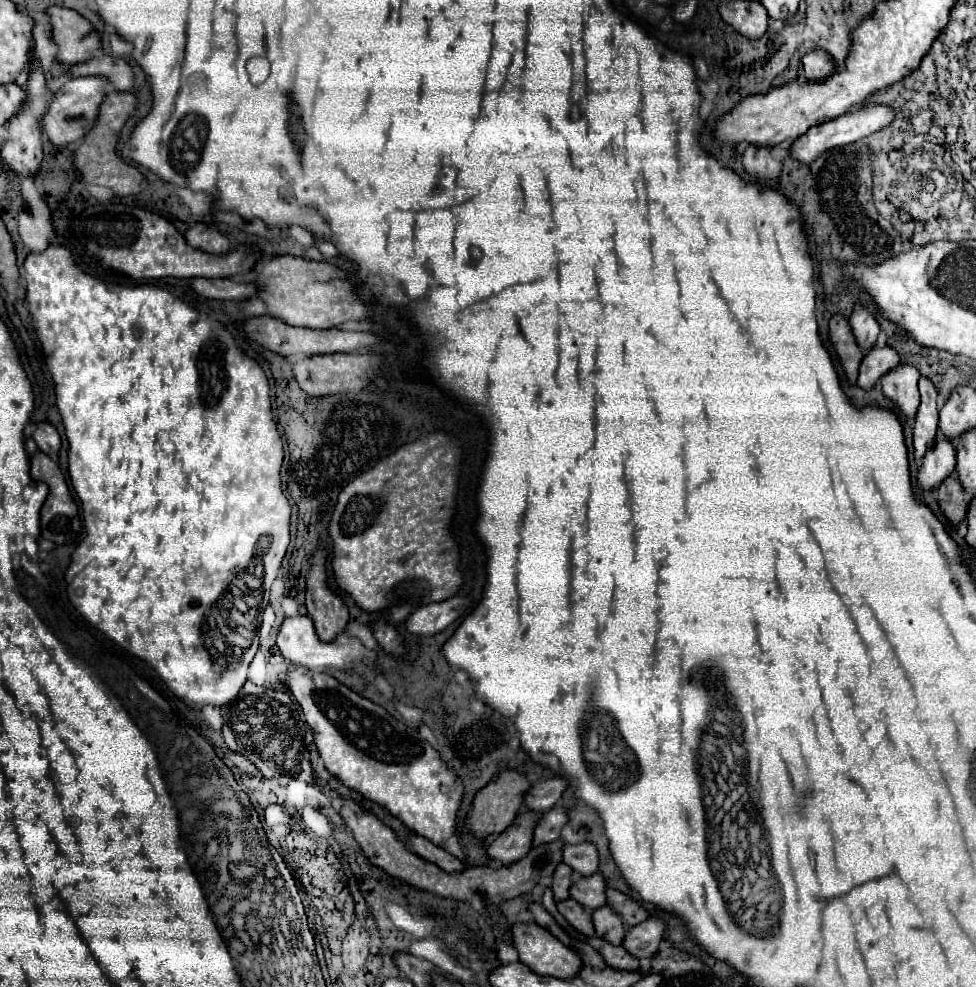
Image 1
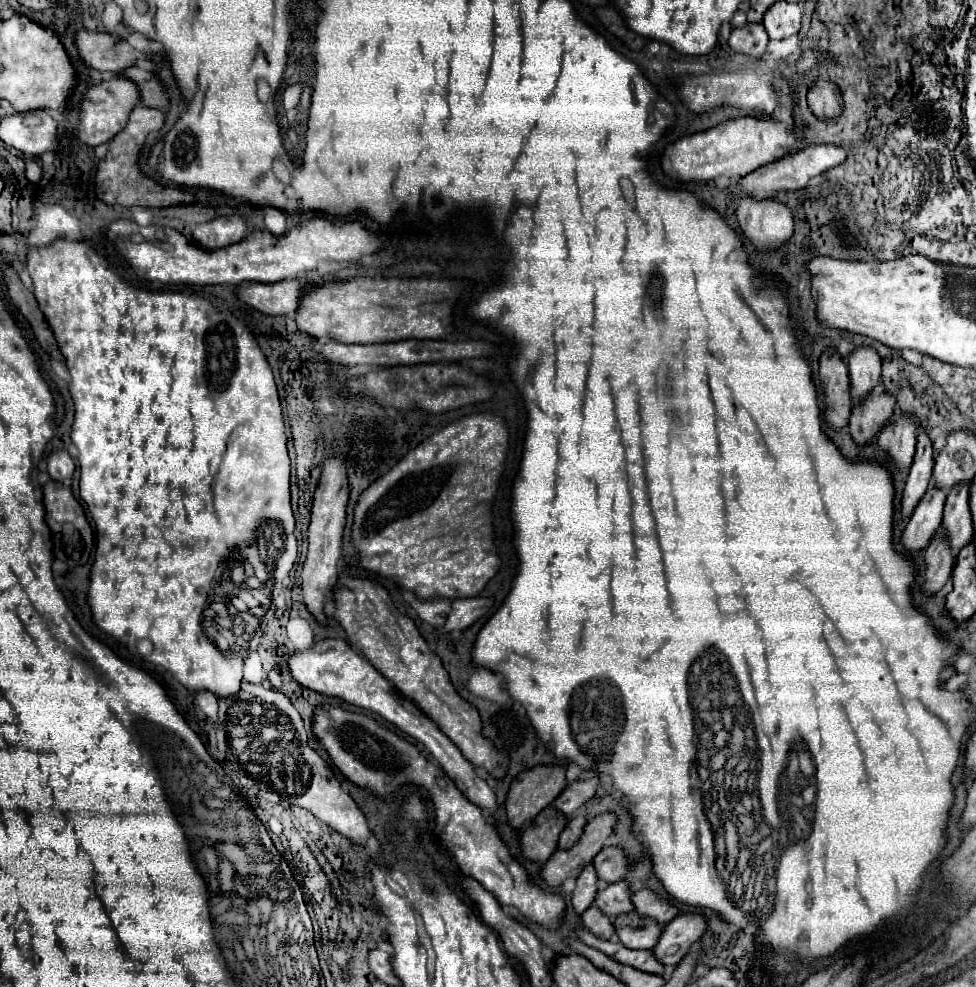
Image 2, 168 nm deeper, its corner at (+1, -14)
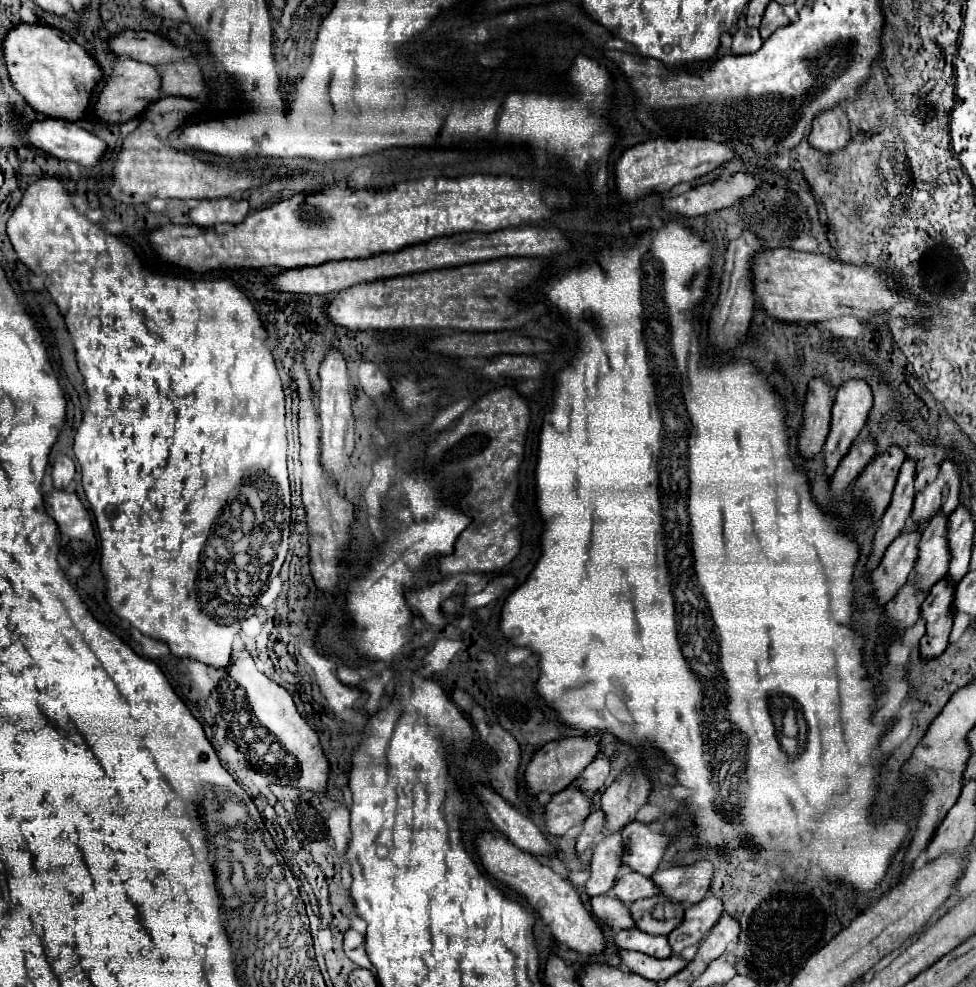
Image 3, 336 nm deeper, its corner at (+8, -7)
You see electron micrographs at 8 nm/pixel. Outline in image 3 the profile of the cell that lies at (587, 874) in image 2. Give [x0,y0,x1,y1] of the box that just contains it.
[585,831,623,897]

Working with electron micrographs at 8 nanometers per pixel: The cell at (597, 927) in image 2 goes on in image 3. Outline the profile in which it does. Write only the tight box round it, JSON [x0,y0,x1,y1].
[591,895,635,929]

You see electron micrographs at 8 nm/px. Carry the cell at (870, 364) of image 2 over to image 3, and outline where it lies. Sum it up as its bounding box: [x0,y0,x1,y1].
[823,379,873,479]

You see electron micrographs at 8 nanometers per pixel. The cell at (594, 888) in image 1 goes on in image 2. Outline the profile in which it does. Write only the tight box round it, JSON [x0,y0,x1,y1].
[594,880,634,918]

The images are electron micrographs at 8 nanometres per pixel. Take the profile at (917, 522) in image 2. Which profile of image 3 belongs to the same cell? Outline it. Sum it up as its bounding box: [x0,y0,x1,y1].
[871,531,921,605]

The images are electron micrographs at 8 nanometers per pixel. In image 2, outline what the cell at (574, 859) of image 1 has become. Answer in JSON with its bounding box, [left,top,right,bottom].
[592,846,626,882]

